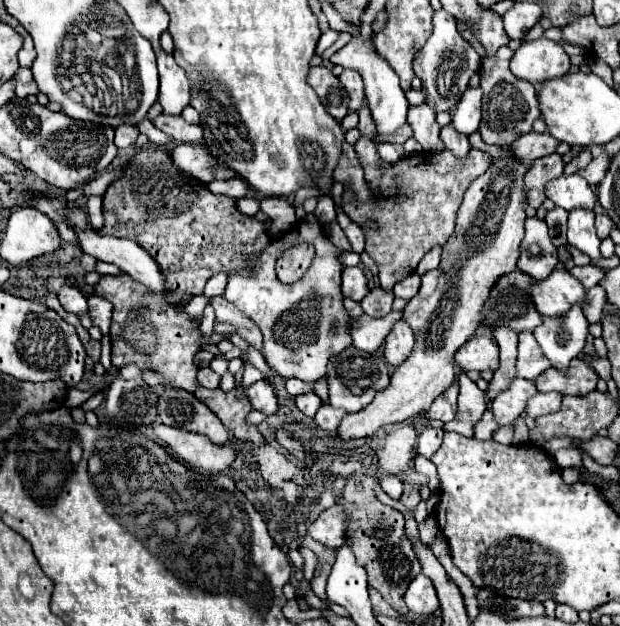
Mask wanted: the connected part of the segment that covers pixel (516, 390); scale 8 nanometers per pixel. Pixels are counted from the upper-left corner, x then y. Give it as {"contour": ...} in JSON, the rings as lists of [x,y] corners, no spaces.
{"contour":[[[515,379],[511,387],[503,393],[499,393],[493,403],[491,403],[491,413],[493,419],[499,425],[511,425],[527,407],[527,401],[537,395],[539,391],[535,389],[533,381],[527,379]]]}

